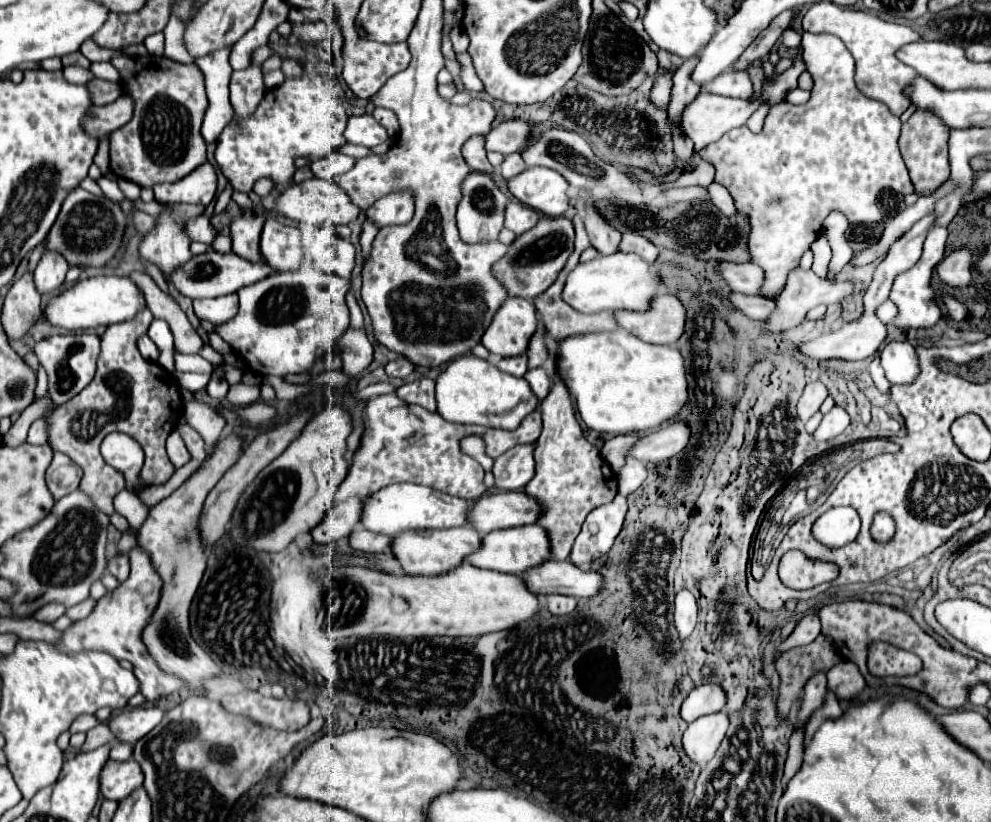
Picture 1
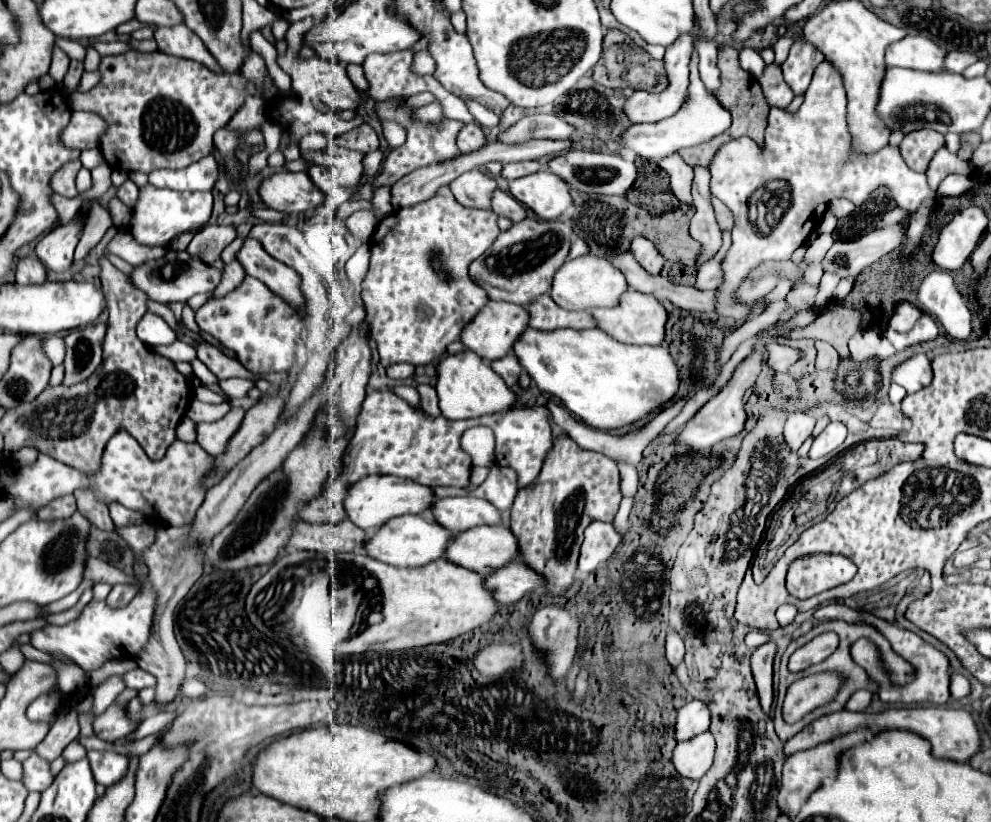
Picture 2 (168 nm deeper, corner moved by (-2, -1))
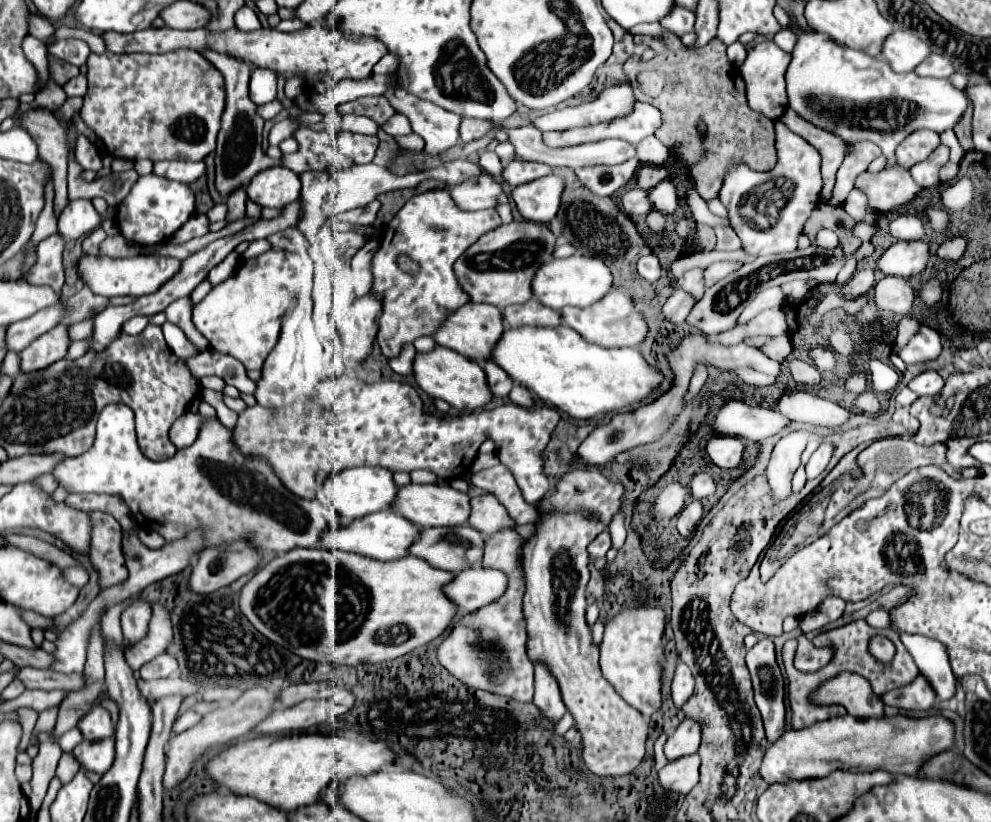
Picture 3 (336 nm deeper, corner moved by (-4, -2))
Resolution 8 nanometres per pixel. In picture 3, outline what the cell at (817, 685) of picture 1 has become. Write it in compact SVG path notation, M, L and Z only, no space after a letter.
M850 714L842 718L830 718L810 728L788 730L774 744L768 746L762 776L770 784L784 782L788 778L814 778L828 776L834 768L852 770L886 770L892 774L916 776L922 762L944 750L954 748L954 724L944 716L910 718L910 716L882 716L872 720L858 720Z

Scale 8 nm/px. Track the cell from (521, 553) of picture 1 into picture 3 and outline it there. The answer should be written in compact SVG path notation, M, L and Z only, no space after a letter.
M470 524L454 526L454 528L428 528L422 530L420 538L412 544L410 554L426 560L434 568L442 568L448 572L462 572L466 568L476 568L482 562L482 544L486 544L486 536L472 528Z

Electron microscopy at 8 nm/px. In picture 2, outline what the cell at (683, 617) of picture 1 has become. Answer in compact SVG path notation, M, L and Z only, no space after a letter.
M668 631L666 659L668 659L668 663L670 663L672 669L676 669L684 661L684 641L674 631Z

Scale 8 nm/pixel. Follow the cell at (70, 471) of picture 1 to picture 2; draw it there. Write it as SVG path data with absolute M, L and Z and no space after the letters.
M66 495L62 499L54 499L46 507L38 509L36 519L38 521L56 521L56 519L70 517L74 511L76 511L76 499L74 495Z

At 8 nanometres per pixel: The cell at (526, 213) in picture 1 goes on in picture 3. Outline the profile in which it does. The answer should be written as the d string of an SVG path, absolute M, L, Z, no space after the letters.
M482 172L478 178L470 178L464 184L448 186L454 202L464 210L486 210L496 208L498 204L508 204L508 196L502 186L490 178L490 174Z

